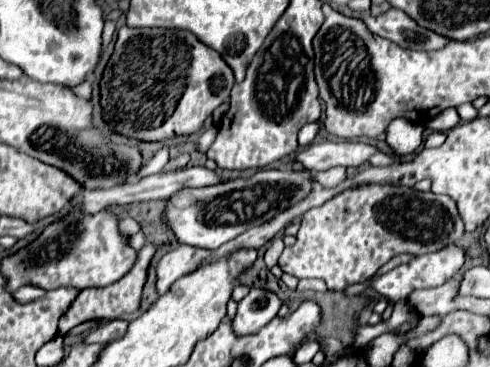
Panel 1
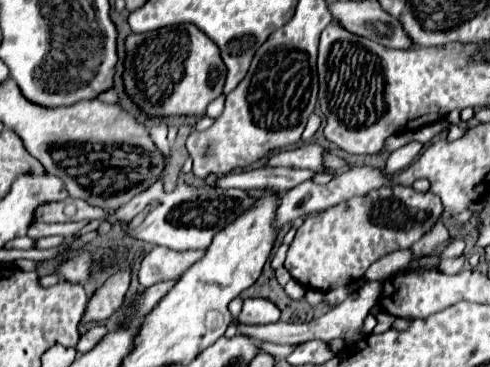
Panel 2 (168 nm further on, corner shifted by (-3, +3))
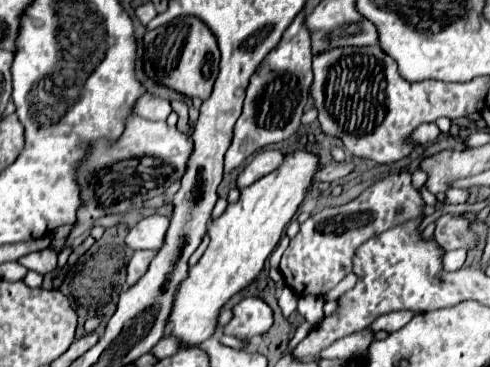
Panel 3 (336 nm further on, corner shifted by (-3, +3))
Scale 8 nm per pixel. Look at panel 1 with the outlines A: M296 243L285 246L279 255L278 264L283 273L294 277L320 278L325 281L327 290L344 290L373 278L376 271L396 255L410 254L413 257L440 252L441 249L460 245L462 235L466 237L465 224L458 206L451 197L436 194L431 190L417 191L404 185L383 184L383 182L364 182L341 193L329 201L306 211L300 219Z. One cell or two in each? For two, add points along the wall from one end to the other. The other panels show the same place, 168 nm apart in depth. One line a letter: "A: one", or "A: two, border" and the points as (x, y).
A: one

